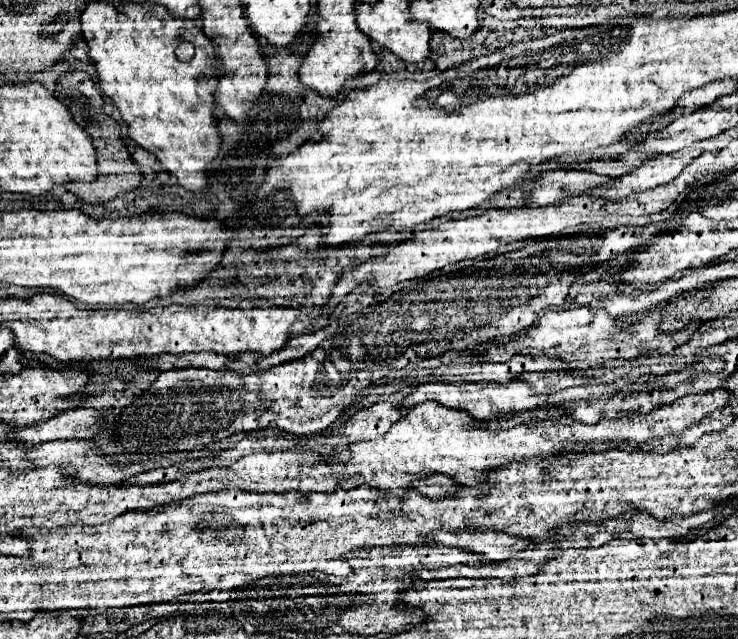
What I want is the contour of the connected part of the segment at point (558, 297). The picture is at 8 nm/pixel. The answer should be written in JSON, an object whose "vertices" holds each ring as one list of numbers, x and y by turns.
{"vertices":[[560,283,543,287,540,294,533,298,533,308,544,310,551,307,561,307,569,293,569,287]]}

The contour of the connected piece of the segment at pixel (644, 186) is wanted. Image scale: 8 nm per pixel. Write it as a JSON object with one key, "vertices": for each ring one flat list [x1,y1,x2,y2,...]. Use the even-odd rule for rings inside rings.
{"vertices":[[695,143,691,147,685,147,669,155,655,155,651,161,643,163,639,169,631,171,629,175,623,175,617,183,601,185,593,189,591,195,619,201,631,193,639,193,639,191,653,189,657,185,665,185,673,181,683,171,683,167,689,165,695,157,699,157,703,151,705,151,705,143]]}

